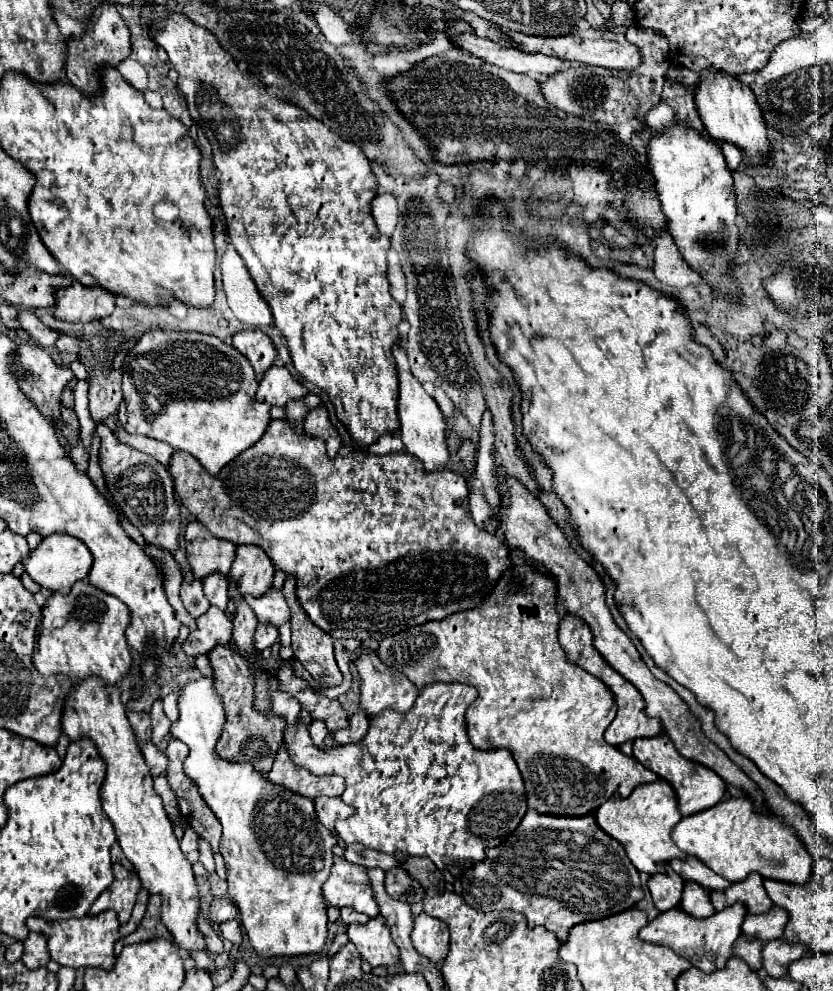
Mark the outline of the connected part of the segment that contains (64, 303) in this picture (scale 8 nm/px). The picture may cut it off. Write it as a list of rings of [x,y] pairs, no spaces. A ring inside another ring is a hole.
[[[72,282],[66,288],[56,290],[54,318],[60,322],[80,322],[88,324],[92,320],[102,320],[114,312],[116,296],[104,292],[100,286],[82,286],[80,282]]]

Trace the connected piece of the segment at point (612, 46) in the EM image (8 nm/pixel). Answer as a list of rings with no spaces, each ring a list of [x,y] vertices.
[[[506,30],[508,34],[510,34],[510,38],[512,40],[516,40],[518,44],[520,44],[520,48],[524,50],[524,52],[540,52],[540,54],[546,54],[546,56],[558,56],[558,58],[566,58],[566,60],[578,60],[578,62],[584,62],[584,64],[590,64],[590,66],[604,66],[604,68],[638,68],[640,66],[640,60],[642,60],[642,56],[640,56],[640,50],[632,44],[632,42],[628,42],[626,40],[626,36],[624,34],[616,34],[616,32],[598,32],[598,30],[574,30],[572,34],[568,34],[568,36],[558,36],[558,38],[540,38],[540,36],[526,36],[526,34],[520,34],[520,32],[510,32],[510,30]]]

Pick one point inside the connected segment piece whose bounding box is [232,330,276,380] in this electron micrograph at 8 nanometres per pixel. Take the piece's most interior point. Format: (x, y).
(256, 346)

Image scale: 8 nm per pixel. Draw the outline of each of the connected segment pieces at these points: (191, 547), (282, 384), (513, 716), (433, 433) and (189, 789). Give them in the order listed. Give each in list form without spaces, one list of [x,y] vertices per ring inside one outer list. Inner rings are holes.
[[[198,520],[188,524],[184,542],[186,542],[186,560],[190,564],[190,572],[198,580],[204,580],[214,572],[224,576],[230,572],[236,552],[236,546],[232,542],[212,536]]]
[[[272,366],[260,380],[256,400],[268,402],[270,406],[286,406],[290,400],[306,396],[308,390],[296,382],[284,366]]]
[[[516,564],[510,572],[506,572],[496,588],[492,590],[492,594],[476,608],[472,610],[464,610],[464,612],[456,612],[452,616],[446,616],[444,620],[440,622],[428,622],[428,624],[422,624],[422,626],[416,626],[416,628],[408,628],[404,632],[398,632],[396,636],[390,636],[390,638],[384,638],[380,642],[380,648],[378,648],[378,658],[388,664],[390,668],[396,668],[400,670],[404,676],[408,676],[408,680],[412,680],[412,684],[416,688],[424,688],[428,684],[434,684],[434,682],[462,682],[462,684],[470,684],[470,686],[476,686],[478,688],[478,698],[470,704],[468,708],[468,716],[466,716],[466,724],[468,724],[468,738],[472,742],[474,748],[478,750],[496,750],[496,748],[506,748],[512,752],[520,772],[522,772],[522,778],[524,778],[524,784],[526,784],[526,796],[528,796],[528,808],[534,808],[538,810],[540,814],[552,814],[552,816],[586,816],[590,812],[596,812],[614,792],[622,794],[624,796],[630,796],[632,790],[640,784],[648,784],[648,782],[654,782],[658,776],[644,768],[636,758],[632,756],[626,756],[622,754],[618,748],[610,746],[606,740],[604,740],[604,730],[610,726],[610,722],[614,720],[616,716],[616,704],[614,704],[614,698],[610,694],[610,690],[592,674],[584,672],[582,668],[570,664],[566,660],[566,654],[562,650],[562,646],[558,644],[558,614],[556,614],[556,584],[554,580],[540,572],[540,570],[532,570],[528,564]]]
[[[398,372],[400,380],[400,398],[398,398],[398,418],[400,418],[400,436],[406,450],[420,458],[424,468],[444,468],[450,460],[448,442],[446,442],[446,422],[436,400],[424,390],[424,386],[410,376],[410,372]]]
[[[170,738],[168,748],[166,748],[166,756],[170,760],[166,780],[178,796],[178,806],[180,806],[184,820],[196,830],[196,834],[200,838],[206,838],[212,844],[214,852],[218,852],[222,828],[220,828],[220,822],[216,820],[214,812],[202,800],[194,780],[184,774],[186,754],[188,754],[188,746],[184,742],[180,742],[178,738]]]

